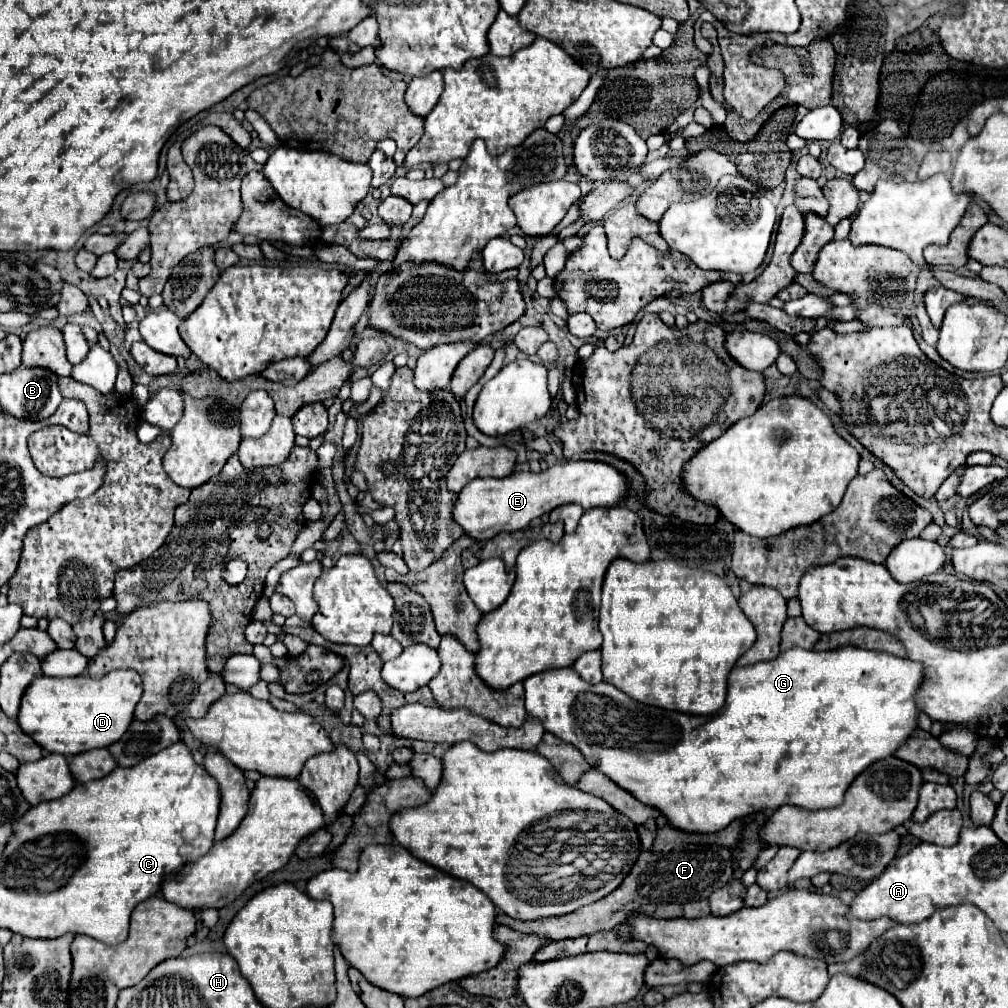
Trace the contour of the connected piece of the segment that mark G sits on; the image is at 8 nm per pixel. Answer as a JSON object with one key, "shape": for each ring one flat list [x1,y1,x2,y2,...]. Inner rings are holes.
{"shape":[[841,647,839,651,811,651,811,649,789,649,781,653,773,661,755,663,749,667,733,667,729,673,729,691,727,701,723,709,719,709,713,715,697,717,697,715,683,715,677,711,665,711,655,709,649,705,643,705,635,699,629,699,623,691,613,687,607,681,601,683,587,683,579,675,575,675,573,667,561,667,561,669,547,669,541,673,535,673,523,681,525,687,525,709,529,715,535,715,545,727,545,731,557,735,559,739,573,743,579,751,583,751,585,759,591,767,603,771,609,779,613,779,619,787,627,789,631,795,637,795,641,803,657,807,673,827,691,831,691,833,715,833,725,829,731,821,757,813,757,811,775,811,781,805,799,805,805,809,827,809,837,807,843,803,843,795,849,787,849,783,855,781,857,775,861,775,871,763,885,759,887,755,895,755,895,751,907,743,911,731,917,727,919,707,915,703,915,695,919,693,919,687,923,685,923,663,911,661,897,655,887,655,887,651,867,651,861,647]]}

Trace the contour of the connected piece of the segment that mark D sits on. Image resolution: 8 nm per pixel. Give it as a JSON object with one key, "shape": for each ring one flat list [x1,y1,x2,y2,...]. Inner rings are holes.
{"shape":[[119,669,111,671,109,675,103,675,101,679,93,679,89,675,79,675,79,677,37,677,33,683,25,689,23,699,21,699,21,709,19,709,19,727,43,749,49,753,61,753,65,757,99,749,99,747,109,747,111,743,119,741,127,727,133,721,133,711,137,701,141,699,141,677,137,671,131,669]]}

